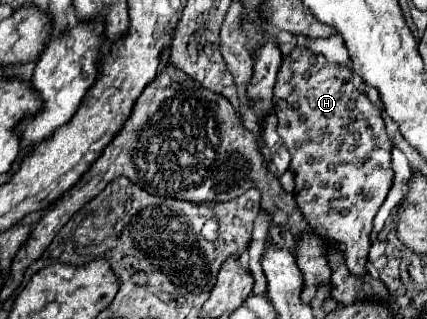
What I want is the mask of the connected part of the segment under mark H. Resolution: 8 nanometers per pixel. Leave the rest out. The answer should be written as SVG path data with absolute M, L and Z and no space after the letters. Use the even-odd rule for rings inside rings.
M299 45L283 59L279 67L277 83L273 89L273 105L279 119L277 133L291 153L289 171L295 177L297 207L303 211L303 217L313 229L325 233L331 241L345 247L345 261L353 275L367 275L363 265L369 253L371 223L393 183L393 145L387 137L379 109L367 99L365 93L353 85L353 73L347 67L329 63L323 55Z

